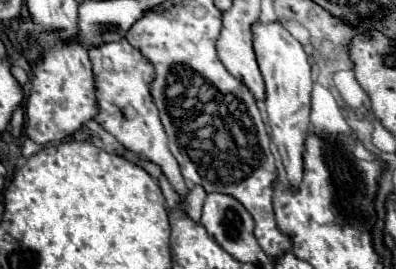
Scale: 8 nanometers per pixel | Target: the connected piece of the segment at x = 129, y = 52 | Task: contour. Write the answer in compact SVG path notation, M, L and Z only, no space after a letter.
M121 38L119 42L105 42L101 46L89 48L89 60L93 64L95 100L99 106L99 110L95 114L95 122L105 132L115 136L123 144L123 148L157 164L161 168L163 176L173 186L173 190L179 194L181 212L187 214L185 200L187 200L189 188L181 176L177 160L173 158L173 154L167 148L167 136L165 136L165 130L161 126L157 106L149 94L149 82L153 80L153 66L125 38Z

